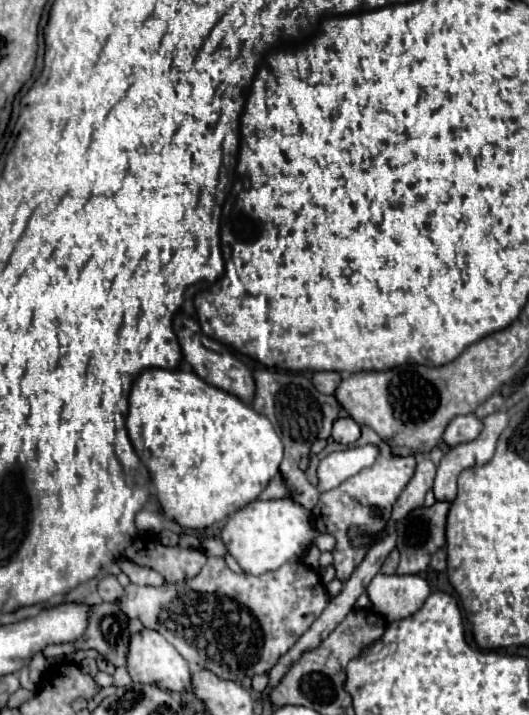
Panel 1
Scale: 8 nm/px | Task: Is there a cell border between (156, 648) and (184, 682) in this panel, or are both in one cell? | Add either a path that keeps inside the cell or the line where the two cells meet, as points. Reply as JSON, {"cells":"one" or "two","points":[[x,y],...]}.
{"cells":"one","points":[[185,680]]}

